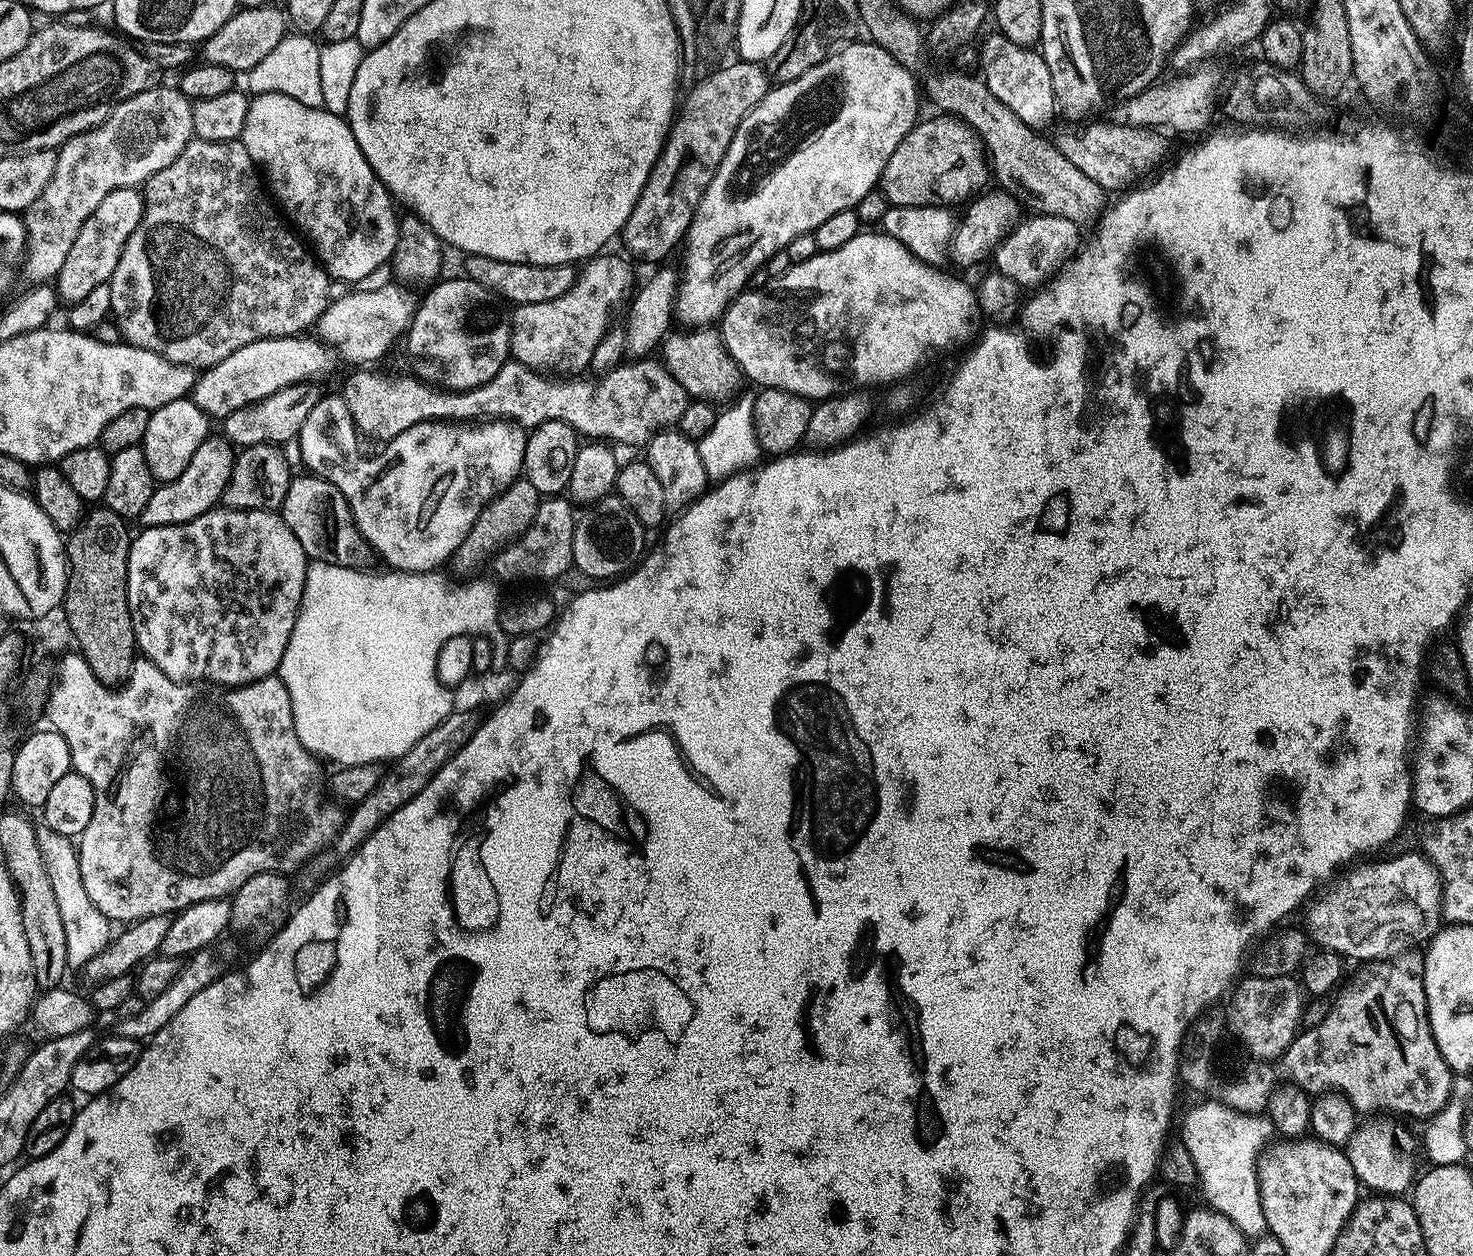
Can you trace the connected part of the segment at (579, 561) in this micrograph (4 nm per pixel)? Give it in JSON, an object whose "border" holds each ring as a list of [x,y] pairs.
{"border":[[[609,494],[595,501],[583,509],[584,513],[575,517],[572,525],[572,562],[578,569],[581,568],[588,576],[593,576],[593,581],[608,582],[613,578],[619,578],[632,571],[638,561],[645,555],[644,535],[646,529],[638,522],[638,518],[633,514],[626,502],[615,494]]]}

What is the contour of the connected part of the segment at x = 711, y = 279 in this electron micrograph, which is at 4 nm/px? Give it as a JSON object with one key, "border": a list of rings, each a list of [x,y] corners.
{"border":[[[849,42],[843,45],[843,47],[841,47],[839,50],[833,51],[832,55],[827,56],[818,66],[814,66],[810,70],[806,70],[806,74],[802,74],[798,78],[794,78],[785,84],[776,84],[775,86],[769,87],[768,93],[766,93],[762,98],[762,102],[758,102],[754,106],[754,110],[750,110],[750,114],[746,114],[742,118],[742,122],[738,126],[738,130],[734,134],[734,138],[730,142],[730,146],[726,150],[726,154],[718,166],[718,170],[714,174],[714,178],[710,182],[710,186],[706,191],[704,191],[704,196],[700,200],[699,206],[696,208],[696,216],[694,219],[692,219],[692,224],[690,227],[688,227],[688,234],[686,237],[686,245],[688,244],[688,257],[686,257],[684,260],[684,268],[682,267],[682,277],[680,279],[680,289],[676,293],[675,315],[679,317],[679,319],[681,316],[682,319],[689,320],[689,322],[692,323],[689,325],[692,326],[708,326],[711,325],[714,321],[717,321],[720,316],[723,315],[725,308],[728,307],[732,300],[734,300],[737,296],[740,295],[741,292],[745,291],[745,289],[749,287],[748,279],[750,279],[751,276],[755,274],[756,268],[763,269],[765,265],[767,265],[769,258],[774,254],[785,251],[785,249],[787,249],[788,243],[790,243],[794,238],[798,238],[798,234],[806,234],[807,232],[815,233],[816,228],[818,226],[822,226],[822,222],[826,222],[826,218],[830,218],[830,214],[838,214],[838,210],[856,208],[859,201],[866,198],[868,193],[871,193],[873,189],[879,185],[880,175],[883,172],[883,168],[887,164],[887,160],[892,154],[894,154],[895,148],[900,142],[902,142],[908,132],[911,131],[911,129],[918,123],[918,117],[920,116],[918,115],[920,112],[920,92],[918,89],[916,89],[915,78],[912,77],[915,75],[913,75],[909,69],[903,68],[902,65],[898,63],[898,61],[889,59],[888,55],[886,54],[886,50],[882,50],[879,48],[879,46],[877,46],[877,44],[873,44],[871,42],[863,42],[864,44],[860,43],[861,42]]]}

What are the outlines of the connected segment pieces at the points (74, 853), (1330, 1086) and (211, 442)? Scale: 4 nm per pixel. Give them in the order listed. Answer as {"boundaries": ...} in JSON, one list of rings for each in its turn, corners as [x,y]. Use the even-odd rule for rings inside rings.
{"boundaries":[[[[43,826],[37,827],[36,837],[50,874],[50,886],[54,886],[54,898],[58,898],[58,910],[62,914],[62,926],[66,926],[66,962],[69,969],[75,970],[75,968],[78,968],[78,970],[84,970],[90,960],[107,947],[109,941],[113,939],[113,925],[96,909],[94,902],[90,902],[90,894],[86,894],[86,886],[82,886],[80,853],[73,837],[63,836]]],[[[1419,955],[1400,956],[1397,960],[1392,959],[1384,958],[1379,962],[1372,962],[1361,967],[1364,969],[1352,981],[1349,979],[1339,989],[1338,995],[1335,997],[1337,1000],[1333,1002],[1332,1009],[1325,1014],[1324,1021],[1321,1024],[1314,1025],[1313,1028],[1305,1027],[1297,1035],[1295,1042],[1284,1052],[1282,1065],[1284,1064],[1289,1078],[1292,1079],[1289,1081],[1295,1087],[1302,1089],[1303,1092],[1309,1094],[1339,1094],[1348,1100],[1356,1112],[1360,1114],[1363,1114],[1363,1112],[1397,1112],[1400,1116],[1413,1116],[1414,1119],[1424,1122],[1436,1116],[1442,1110],[1442,1106],[1446,1106],[1450,1094],[1454,1091],[1454,1083],[1452,1084],[1454,1073],[1442,1058],[1442,1054],[1434,1042],[1434,1034],[1428,1021],[1428,1003],[1426,1002],[1426,990],[1424,989],[1424,965],[1421,957]]],[[[209,438],[194,450],[194,458],[178,474],[178,478],[161,483],[150,494],[150,502],[141,510],[138,517],[139,523],[144,528],[154,526],[170,526],[171,524],[181,524],[190,522],[198,518],[204,512],[210,512],[223,497],[224,487],[230,474],[232,473],[232,462],[234,459],[233,447],[222,438]]]]}

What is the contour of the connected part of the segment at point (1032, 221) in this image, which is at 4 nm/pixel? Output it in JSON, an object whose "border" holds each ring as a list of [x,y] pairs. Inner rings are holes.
{"border":[[[1053,214],[1043,215],[1032,216],[1029,220],[1021,219],[994,249],[995,271],[1010,278],[1017,286],[1043,285],[1045,281],[1060,271],[1081,243],[1081,229],[1073,220]]]}

